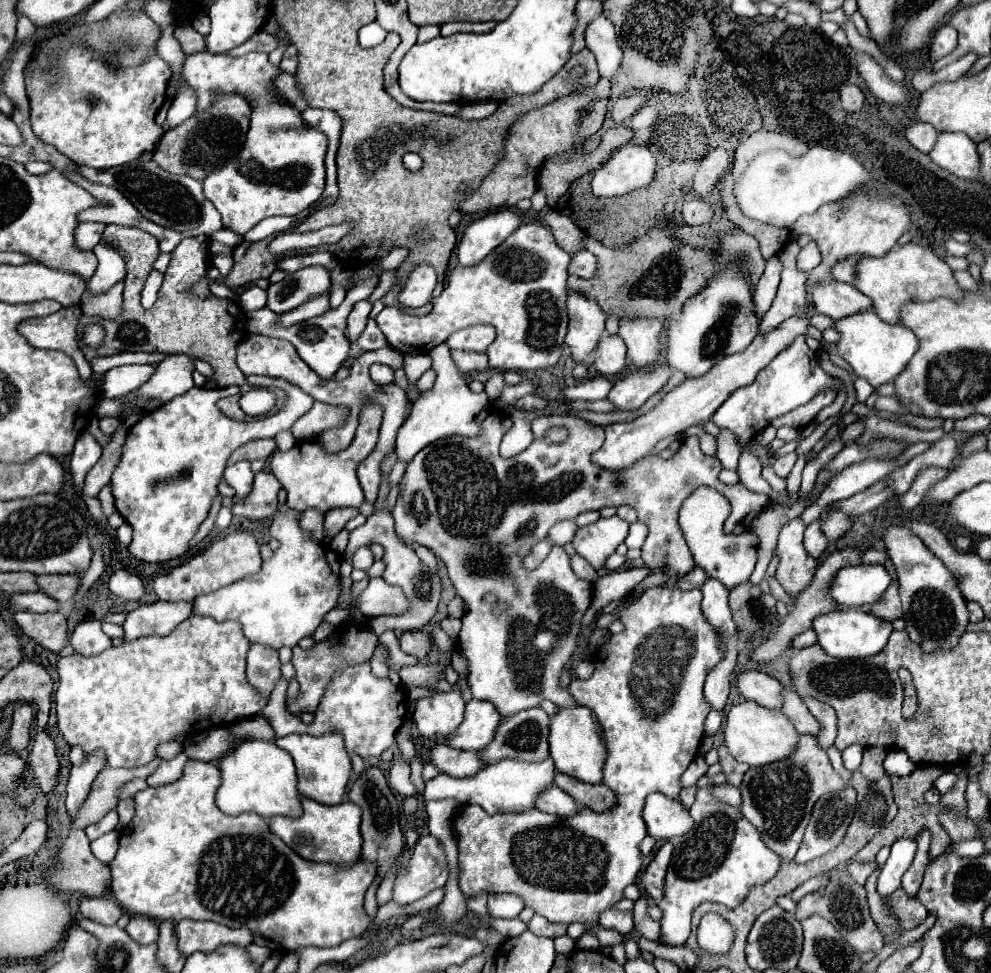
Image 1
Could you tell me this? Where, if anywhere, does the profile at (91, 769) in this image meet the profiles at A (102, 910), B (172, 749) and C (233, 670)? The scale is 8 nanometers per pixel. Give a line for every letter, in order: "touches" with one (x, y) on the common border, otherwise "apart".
A: apart
B: apart
C: touches (99, 749)

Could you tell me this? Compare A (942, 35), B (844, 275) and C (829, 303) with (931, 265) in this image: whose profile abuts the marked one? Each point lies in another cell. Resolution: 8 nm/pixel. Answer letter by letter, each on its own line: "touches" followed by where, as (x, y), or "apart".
A: apart
B: touches (855, 270)
C: touches (863, 294)

